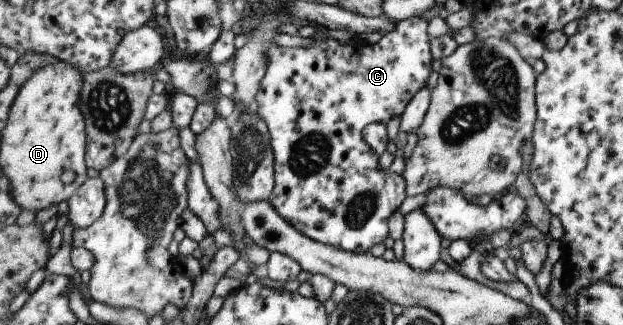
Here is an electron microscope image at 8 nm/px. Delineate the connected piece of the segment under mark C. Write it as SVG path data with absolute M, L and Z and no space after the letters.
M415 16L405 21L400 21L396 25L396 29L392 31L392 33L388 33L388 35L382 36L381 40L379 40L374 45L360 45L360 44L349 44L349 43L342 43L337 41L336 39L325 38L325 32L323 36L320 34L316 34L314 36L314 44L308 48L306 47L298 47L298 48L288 48L288 47L274 47L274 49L270 49L269 57L270 63L266 73L265 79L262 81L261 84L261 91L258 91L257 94L257 104L255 109L264 117L266 123L269 124L271 143L273 144L274 154L277 156L277 162L275 165L275 172L276 172L276 186L274 187L273 195L270 197L270 203L276 207L276 210L284 219L286 219L287 223L290 223L297 231L300 231L303 235L314 239L314 241L318 241L320 243L324 243L326 245L332 245L332 247L338 247L338 249L342 249L342 251L352 251L352 253L368 253L371 247L374 247L376 244L382 244L384 239L388 239L390 236L390 231L388 231L388 219L392 217L392 213L394 211L399 211L400 207L404 204L404 201L409 197L409 193L407 192L407 184L406 179L402 175L398 175L398 173L394 173L394 171L389 171L389 169L380 169L380 161L378 158L380 155L366 142L365 139L365 130L366 127L373 125L374 123L383 123L387 125L390 119L394 119L394 117L402 118L402 115L405 114L406 109L409 107L409 104L413 102L414 95L418 95L418 91L422 91L426 85L428 85L428 79L430 79L430 75L432 75L433 70L433 53L431 52L431 40L430 35L428 35L428 21L422 16Z

